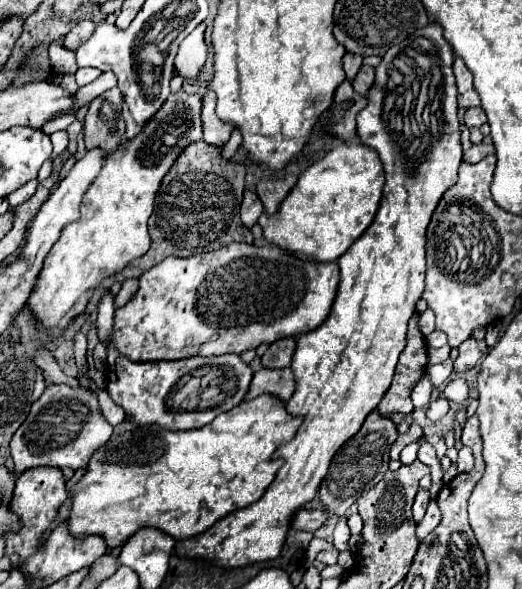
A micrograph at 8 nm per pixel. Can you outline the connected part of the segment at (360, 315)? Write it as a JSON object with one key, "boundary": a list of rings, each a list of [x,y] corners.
{"boundary":[[[431,21],[429,25],[425,25],[425,29],[417,29],[417,33],[411,33],[405,41],[393,45],[387,49],[387,53],[383,55],[381,63],[375,67],[375,81],[367,93],[367,105],[365,109],[361,109],[361,113],[357,115],[357,135],[359,135],[359,141],[371,149],[377,151],[381,163],[383,163],[383,173],[385,173],[385,187],[383,187],[383,197],[381,197],[381,203],[379,203],[379,211],[373,219],[373,223],[369,225],[369,229],[363,233],[363,237],[359,237],[339,259],[339,269],[341,269],[341,279],[339,279],[339,287],[337,287],[337,295],[335,295],[335,303],[331,305],[331,313],[329,317],[325,319],[325,323],[321,323],[317,329],[309,331],[309,333],[303,333],[297,337],[297,347],[295,347],[295,355],[293,355],[293,361],[291,361],[291,371],[295,375],[295,393],[293,397],[285,403],[287,411],[293,415],[293,417],[303,417],[303,423],[299,425],[297,429],[297,435],[281,445],[277,451],[275,451],[275,459],[283,459],[285,463],[279,467],[277,471],[277,477],[275,481],[269,485],[269,489],[265,491],[265,495],[255,501],[253,505],[249,507],[243,507],[243,509],[237,509],[233,511],[231,515],[227,515],[225,519],[217,521],[211,531],[207,529],[205,533],[193,537],[193,539],[185,539],[185,541],[177,541],[175,543],[175,555],[181,557],[181,559],[201,559],[205,563],[211,563],[211,565],[217,565],[221,569],[237,569],[237,567],[247,567],[247,565],[253,565],[257,561],[269,561],[269,559],[275,559],[279,553],[281,553],[281,547],[285,543],[285,537],[287,537],[287,531],[289,531],[289,525],[291,525],[291,519],[293,515],[305,505],[309,503],[317,491],[319,491],[319,483],[323,481],[325,473],[329,471],[329,465],[331,465],[331,459],[333,455],[337,453],[337,449],[347,441],[351,439],[363,425],[365,417],[369,411],[373,411],[379,401],[383,399],[385,391],[389,389],[391,385],[391,379],[393,379],[393,373],[395,373],[395,365],[397,365],[397,359],[405,347],[405,335],[407,335],[407,323],[411,319],[411,315],[415,313],[415,303],[421,299],[423,295],[423,289],[425,289],[425,231],[427,231],[427,225],[431,221],[431,215],[437,207],[437,203],[441,201],[443,193],[447,189],[451,189],[455,183],[457,183],[457,169],[461,165],[461,139],[459,139],[459,117],[457,117],[457,85],[455,85],[455,77],[453,77],[453,61],[455,61],[455,55],[453,55],[453,49],[451,45],[443,39],[443,31],[441,31],[441,25]]]}

